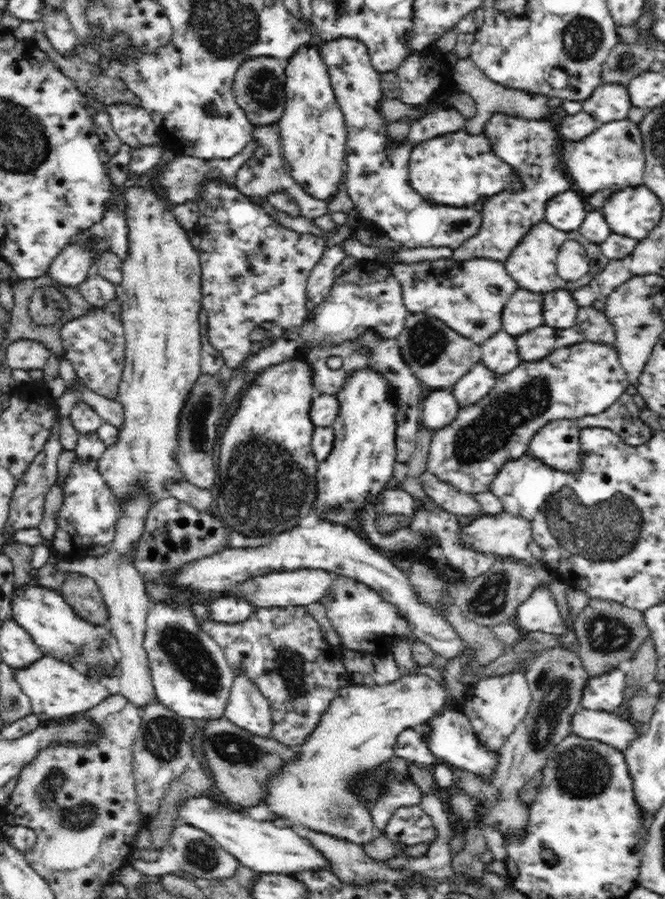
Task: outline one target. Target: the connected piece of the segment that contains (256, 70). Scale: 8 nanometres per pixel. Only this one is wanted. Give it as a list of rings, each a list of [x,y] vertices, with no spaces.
[[[261,56],[245,60],[236,72],[233,89],[236,103],[244,110],[254,126],[270,125],[278,122],[283,115],[285,98],[284,60]]]

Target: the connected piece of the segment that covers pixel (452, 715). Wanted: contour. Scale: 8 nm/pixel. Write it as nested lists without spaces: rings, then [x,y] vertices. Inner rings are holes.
[[[447,704],[443,710],[434,714],[426,723],[432,728],[432,732],[428,736],[423,736],[420,731],[420,739],[426,742],[428,749],[432,751],[438,762],[443,762],[448,766],[456,766],[456,768],[482,775],[482,777],[491,780],[494,775],[494,768],[498,764],[498,753],[490,753],[480,744],[480,741],[476,739],[476,733],[473,731],[469,718],[463,710]]]

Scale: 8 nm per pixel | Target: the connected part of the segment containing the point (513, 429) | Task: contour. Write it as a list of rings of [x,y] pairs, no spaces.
[[[582,342],[557,348],[546,358],[536,362],[521,362],[510,374],[497,378],[496,384],[484,398],[476,404],[459,409],[458,416],[448,426],[433,433],[426,470],[462,492],[471,495],[486,492],[502,464],[526,454],[530,440],[546,422],[598,414],[626,394],[628,385],[626,372],[621,368],[616,349],[606,344]]]

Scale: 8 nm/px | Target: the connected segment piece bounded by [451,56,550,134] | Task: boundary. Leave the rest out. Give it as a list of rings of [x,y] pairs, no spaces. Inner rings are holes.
[[[468,56],[460,58],[452,68],[452,82],[454,86],[451,87],[451,92],[468,93],[475,101],[476,116],[465,120],[463,130],[468,134],[481,134],[484,130],[486,121],[495,113],[506,113],[518,118],[525,118],[528,120],[538,120],[549,117],[549,107],[547,96],[534,96],[521,90],[514,90],[506,88],[501,84],[494,83],[474,64],[474,61]]]

